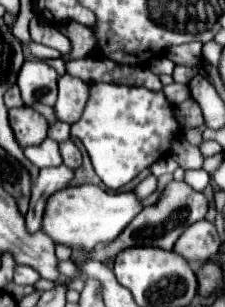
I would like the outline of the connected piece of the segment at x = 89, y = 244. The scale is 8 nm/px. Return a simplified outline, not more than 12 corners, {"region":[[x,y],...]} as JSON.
{"region":[[68,186],[46,200],[54,244],[94,248],[142,210],[134,192]]}

